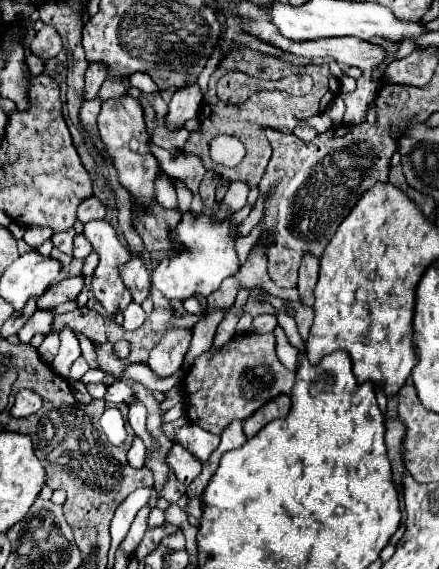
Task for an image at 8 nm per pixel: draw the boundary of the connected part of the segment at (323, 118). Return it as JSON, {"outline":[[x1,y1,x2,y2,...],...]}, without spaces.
{"outline":[[320,113,318,117,314,117,314,119,308,119,308,121,300,121,300,123,308,123,310,127,314,127,318,133,322,133,322,131,328,131,330,127,332,127,332,121,330,121,330,117,326,115,326,113]]}

